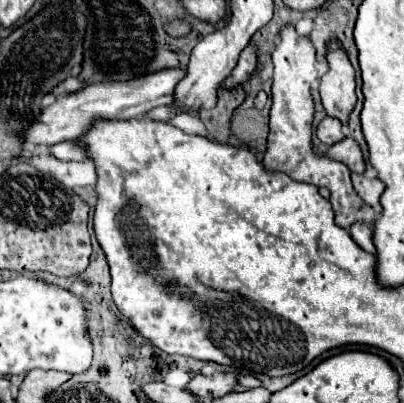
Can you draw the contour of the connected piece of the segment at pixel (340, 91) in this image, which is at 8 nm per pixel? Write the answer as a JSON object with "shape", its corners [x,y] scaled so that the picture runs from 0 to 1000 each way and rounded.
{"shape":[[[834,109],[834,119],[809,114],[809,159],[814,174],[795,189],[790,208],[795,253],[814,288],[839,293],[854,308],[884,253],[879,179],[844,109]]]}

